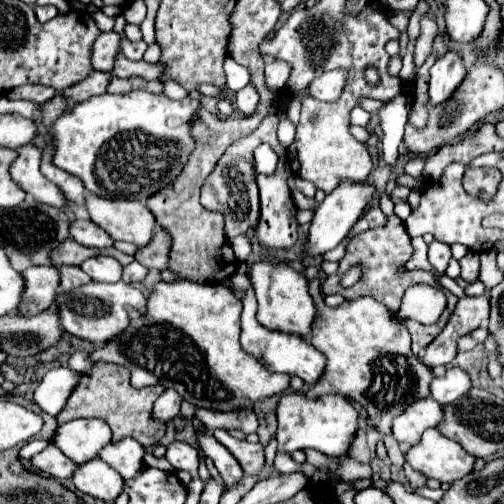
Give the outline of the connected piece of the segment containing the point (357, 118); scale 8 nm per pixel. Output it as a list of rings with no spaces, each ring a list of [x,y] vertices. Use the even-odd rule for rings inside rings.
[[[356,106],[356,108],[352,110],[352,124],[356,124],[356,126],[362,126],[362,128],[366,128],[366,126],[370,124],[370,112],[366,112],[364,108]]]

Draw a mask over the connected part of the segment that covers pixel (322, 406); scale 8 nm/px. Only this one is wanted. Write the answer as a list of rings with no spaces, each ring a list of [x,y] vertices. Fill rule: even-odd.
[[[286,392],[280,394],[278,406],[276,406],[276,418],[278,418],[278,452],[292,454],[300,448],[314,448],[318,452],[324,452],[328,456],[342,456],[348,452],[352,440],[358,432],[358,412],[348,402],[348,398],[340,394],[324,394],[318,398],[308,398],[302,392]]]

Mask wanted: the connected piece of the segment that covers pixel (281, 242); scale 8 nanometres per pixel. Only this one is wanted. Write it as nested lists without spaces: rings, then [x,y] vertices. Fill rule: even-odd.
[[[280,160],[278,162],[278,168],[274,174],[270,176],[264,176],[260,172],[256,172],[256,184],[260,188],[260,222],[256,226],[256,232],[258,232],[258,240],[266,246],[272,246],[272,248],[288,248],[296,242],[298,238],[298,222],[294,218],[296,214],[296,206],[292,202],[292,196],[290,196],[290,188],[288,188],[288,178],[292,176],[292,168],[288,164],[288,160]]]

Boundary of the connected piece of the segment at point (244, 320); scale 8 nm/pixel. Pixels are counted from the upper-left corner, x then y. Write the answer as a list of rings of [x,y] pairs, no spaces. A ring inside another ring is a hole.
[[[235,274],[231,277],[233,287],[246,292],[242,300],[243,310],[241,314],[241,335],[240,344],[244,348],[246,354],[258,358],[264,362],[264,366],[270,372],[282,372],[282,374],[290,374],[290,376],[300,376],[306,384],[314,384],[320,376],[320,372],[324,370],[324,356],[302,336],[296,334],[286,334],[286,332],[278,332],[278,330],[268,330],[264,326],[260,326],[256,322],[256,311],[258,303],[255,294],[250,286],[249,278],[246,274]]]

